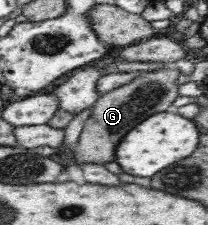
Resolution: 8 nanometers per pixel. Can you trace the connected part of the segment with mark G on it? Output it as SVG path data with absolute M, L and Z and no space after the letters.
M163 67L159 70L138 71L129 83L103 94L90 109L90 117L84 124L77 143L73 145L77 164L93 163L103 165L115 159L115 147L139 123L154 113L171 111L174 101L180 96L177 79L181 72L177 67Z

